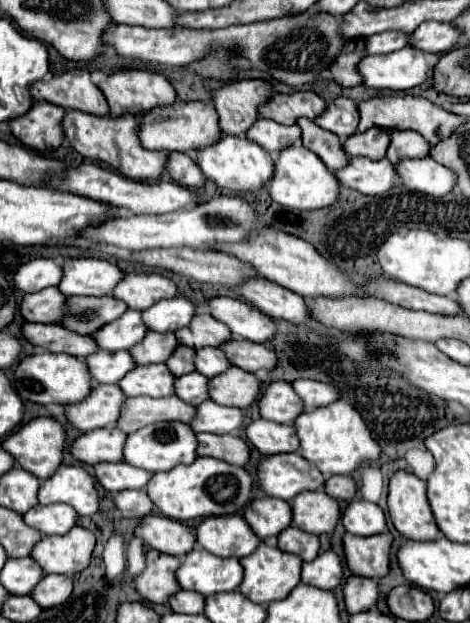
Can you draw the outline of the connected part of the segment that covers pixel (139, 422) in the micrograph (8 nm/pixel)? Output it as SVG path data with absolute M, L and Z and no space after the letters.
M136 397L126 399L124 403L124 415L120 417L120 427L124 433L134 433L150 423L160 421L180 421L190 425L196 417L196 407L190 403L184 403L180 397L164 397L164 399L152 399L152 397Z

